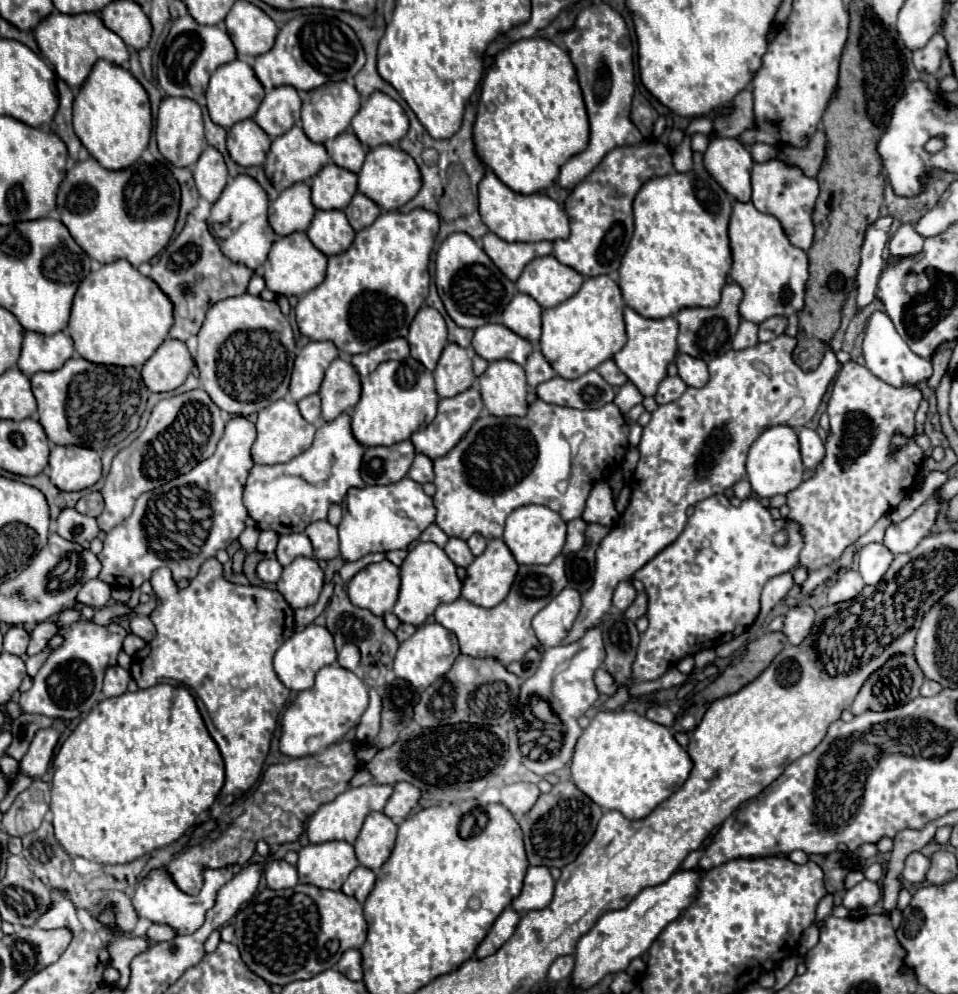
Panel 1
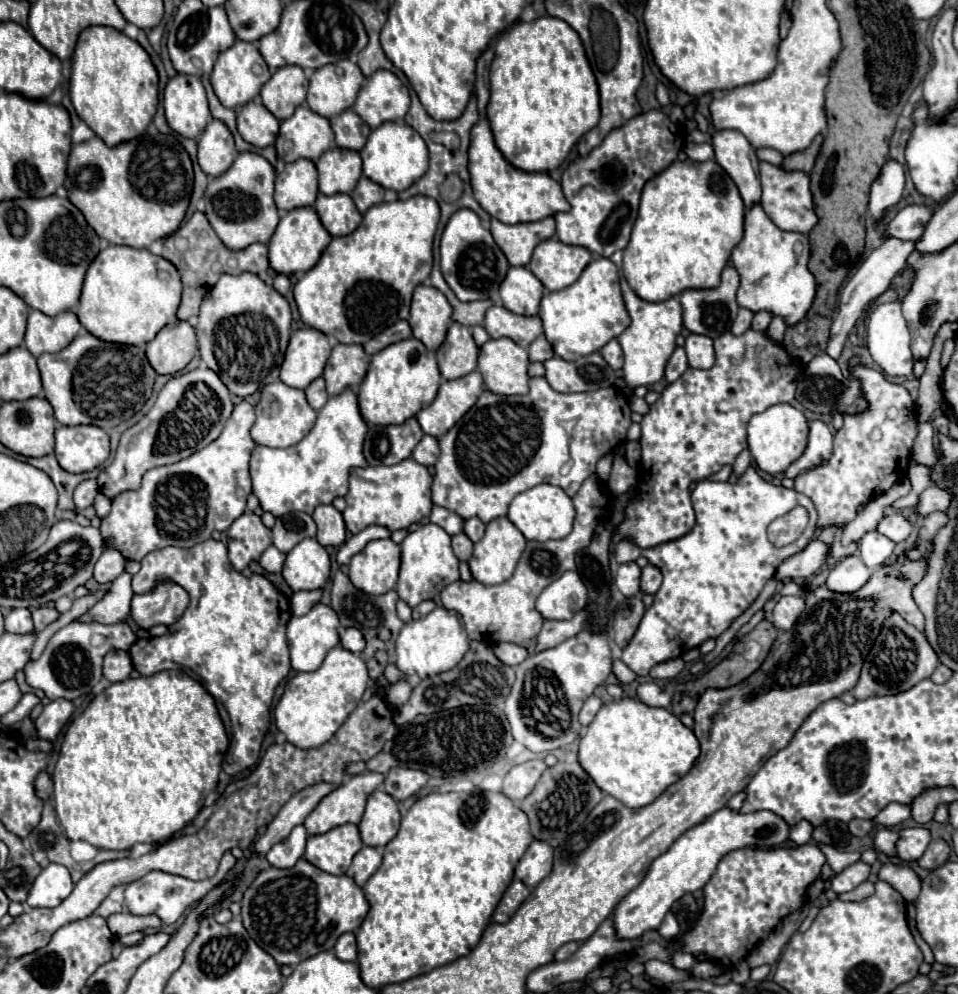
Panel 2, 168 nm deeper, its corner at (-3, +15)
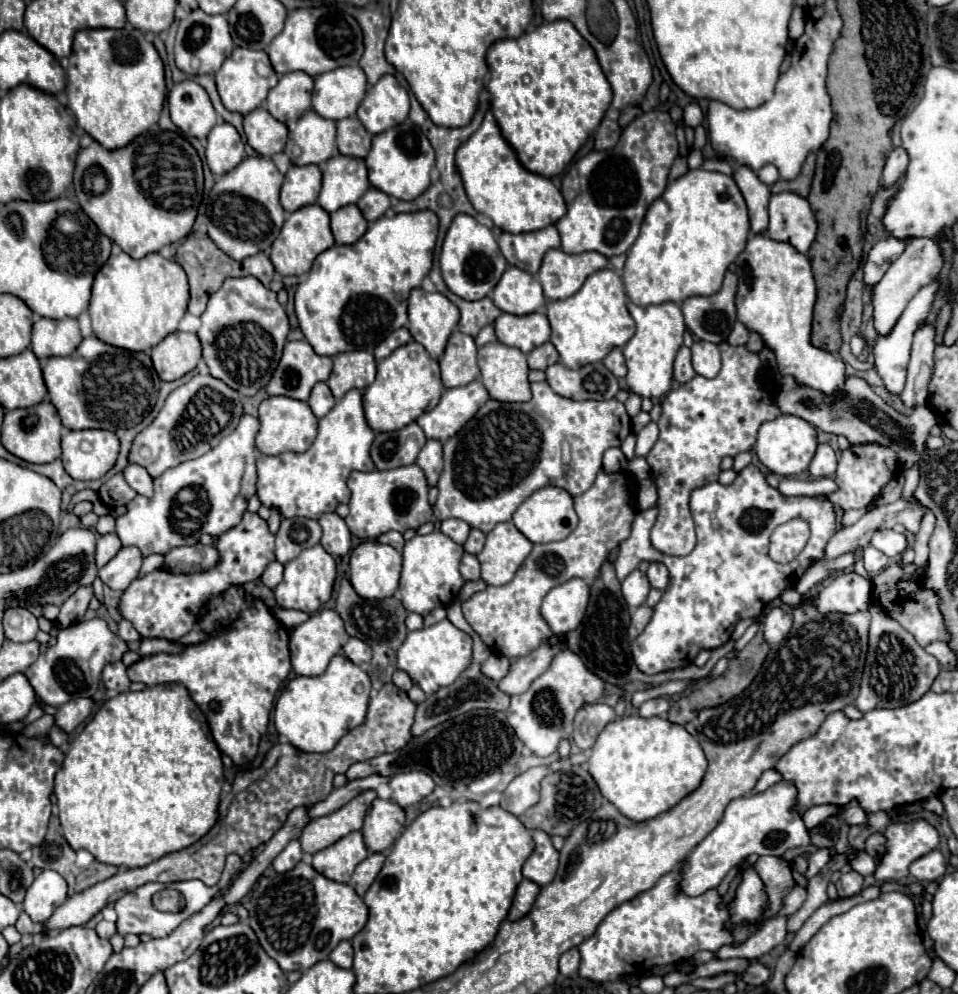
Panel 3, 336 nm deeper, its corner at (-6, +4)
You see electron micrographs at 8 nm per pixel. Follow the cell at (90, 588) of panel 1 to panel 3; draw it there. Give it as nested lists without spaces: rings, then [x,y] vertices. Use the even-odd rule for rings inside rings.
[[[122,546],[120,552],[98,572],[104,584],[112,590],[124,590],[138,576],[142,566],[142,554],[136,546]]]

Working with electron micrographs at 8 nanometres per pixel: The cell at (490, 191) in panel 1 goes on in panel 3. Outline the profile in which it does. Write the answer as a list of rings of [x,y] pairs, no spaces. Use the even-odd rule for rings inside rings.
[[[486,112],[482,126],[458,148],[456,168],[476,212],[488,216],[494,226],[504,232],[534,232],[548,224],[556,224],[566,212],[564,198],[550,178],[532,174],[520,164],[514,148],[504,140],[492,112]]]

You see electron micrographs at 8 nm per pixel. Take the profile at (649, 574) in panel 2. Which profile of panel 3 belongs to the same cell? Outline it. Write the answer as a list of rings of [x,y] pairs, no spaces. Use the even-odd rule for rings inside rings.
[[[650,562],[650,568],[648,568],[648,578],[650,578],[650,584],[652,588],[658,588],[658,590],[664,590],[668,586],[668,570],[664,564],[660,562]]]

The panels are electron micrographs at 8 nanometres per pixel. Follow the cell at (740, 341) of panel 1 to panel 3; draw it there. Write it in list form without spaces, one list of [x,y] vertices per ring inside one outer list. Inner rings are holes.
[[[736,322],[734,328],[732,328],[732,332],[730,332],[730,336],[728,336],[728,344],[732,344],[732,346],[742,346],[742,344],[746,344],[748,334],[750,334],[750,332],[744,328],[744,324]]]

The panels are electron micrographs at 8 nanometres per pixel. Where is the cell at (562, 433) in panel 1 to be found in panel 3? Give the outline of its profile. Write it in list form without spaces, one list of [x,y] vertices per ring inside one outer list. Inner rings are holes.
[[[546,382],[532,384],[530,402],[504,404],[498,400],[488,400],[474,418],[444,444],[444,470],[438,482],[438,500],[434,506],[434,516],[438,520],[458,518],[470,528],[478,528],[484,534],[490,532],[498,522],[508,522],[516,508],[542,486],[560,486],[572,496],[586,492],[598,470],[602,468],[602,454],[608,446],[620,446],[622,440],[632,432],[630,416],[622,402],[612,400],[584,400],[576,402],[556,394]]]

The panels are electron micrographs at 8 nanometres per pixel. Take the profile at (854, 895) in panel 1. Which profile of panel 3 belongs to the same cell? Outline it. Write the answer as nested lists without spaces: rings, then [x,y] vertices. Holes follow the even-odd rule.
[[[848,872],[848,874],[842,874],[840,880],[836,882],[836,890],[838,890],[838,896],[840,898],[850,898],[854,894],[858,894],[862,890],[862,882],[864,878],[858,874],[858,872]]]

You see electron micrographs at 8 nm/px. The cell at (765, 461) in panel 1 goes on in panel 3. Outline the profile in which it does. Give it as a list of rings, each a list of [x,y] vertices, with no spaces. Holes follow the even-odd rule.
[[[780,414],[778,418],[764,422],[758,432],[756,440],[756,454],[760,462],[774,474],[778,476],[796,476],[804,472],[810,464],[810,460],[816,454],[816,428],[810,426],[806,420],[800,420],[798,416],[784,416]]]

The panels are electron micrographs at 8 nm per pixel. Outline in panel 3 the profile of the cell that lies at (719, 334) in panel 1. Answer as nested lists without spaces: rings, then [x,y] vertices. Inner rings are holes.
[[[726,272],[722,288],[712,296],[692,296],[682,302],[682,312],[688,330],[700,338],[720,344],[728,338],[732,324],[736,322],[736,286],[738,280],[732,272]]]

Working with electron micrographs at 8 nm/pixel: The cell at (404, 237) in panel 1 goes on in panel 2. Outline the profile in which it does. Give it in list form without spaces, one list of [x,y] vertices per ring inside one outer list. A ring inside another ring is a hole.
[[[417,195],[411,199],[397,199],[393,203],[373,205],[365,215],[361,225],[345,237],[333,237],[327,249],[323,251],[319,263],[309,269],[295,285],[295,303],[301,315],[301,321],[309,327],[333,335],[339,343],[367,343],[371,337],[387,329],[389,325],[409,319],[409,307],[413,289],[423,283],[433,265],[433,237],[439,223],[439,205],[431,197]]]

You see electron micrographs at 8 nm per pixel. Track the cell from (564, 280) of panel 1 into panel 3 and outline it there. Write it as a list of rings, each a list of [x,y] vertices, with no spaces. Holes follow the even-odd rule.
[[[548,250],[538,272],[538,282],[548,300],[562,300],[576,294],[584,280],[592,272],[606,268],[608,262],[610,260],[598,252],[566,254],[562,250]]]

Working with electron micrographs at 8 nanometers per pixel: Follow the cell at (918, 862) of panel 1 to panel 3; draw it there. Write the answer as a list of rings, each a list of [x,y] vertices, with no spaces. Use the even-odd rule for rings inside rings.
[[[892,820],[884,828],[886,852],[876,864],[874,880],[904,880],[908,876],[908,866],[920,856],[938,848],[938,832],[926,820]]]

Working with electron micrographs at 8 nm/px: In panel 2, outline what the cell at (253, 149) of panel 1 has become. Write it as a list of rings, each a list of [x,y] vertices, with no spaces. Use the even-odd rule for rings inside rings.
[[[249,101],[237,111],[237,129],[239,135],[253,147],[273,145],[279,133],[279,121],[257,101]]]

